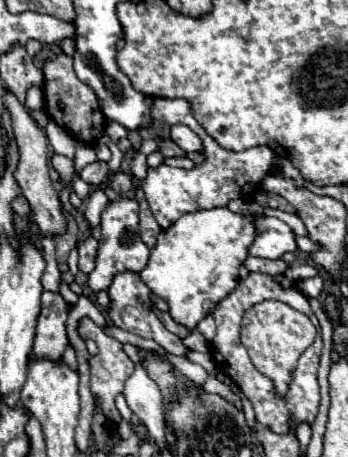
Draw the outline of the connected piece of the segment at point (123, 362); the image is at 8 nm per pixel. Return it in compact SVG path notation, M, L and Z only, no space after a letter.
M82 318L82 320L80 320L80 324L78 324L78 336L80 336L84 342L86 342L86 340L92 340L92 342L96 342L96 346L98 346L98 354L94 354L94 356L88 358L90 376L92 376L92 378L90 378L90 390L92 390L92 396L94 396L94 404L102 410L102 414L104 414L104 418L106 418L106 426L118 426L120 420L122 420L122 416L120 416L120 412L118 412L116 406L114 406L114 398L116 398L118 392L122 392L126 378L134 372L134 364L132 364L130 358L124 354L122 344L120 344L118 340L106 336L106 334L102 332L102 328L96 326L90 318Z

